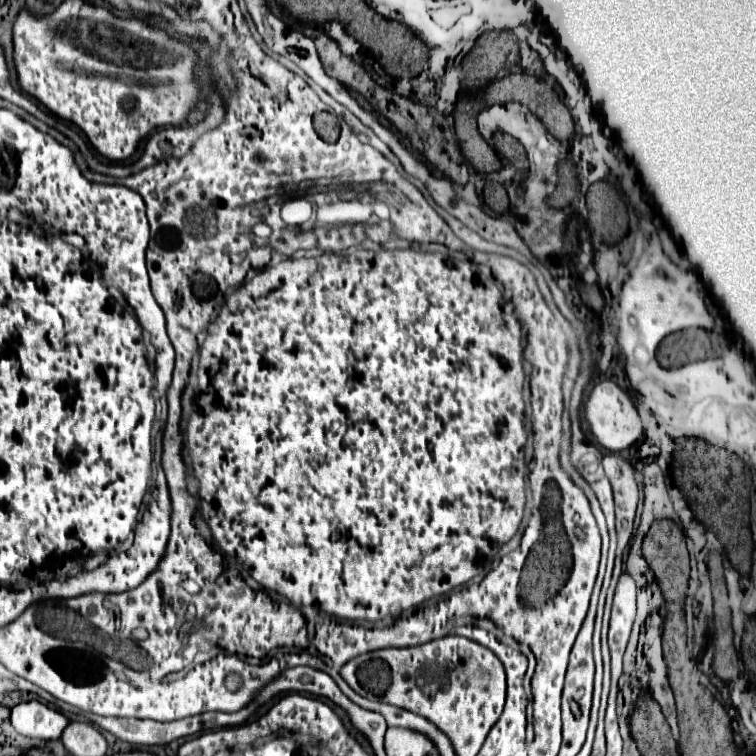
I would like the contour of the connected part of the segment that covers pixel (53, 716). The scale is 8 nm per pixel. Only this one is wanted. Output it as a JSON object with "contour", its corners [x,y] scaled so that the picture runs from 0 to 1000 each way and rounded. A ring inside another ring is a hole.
{"contour":[[[37,927],[16,935],[13,943],[16,962],[40,978],[77,978],[85,962],[93,956],[79,940],[61,935],[53,927]]]}

